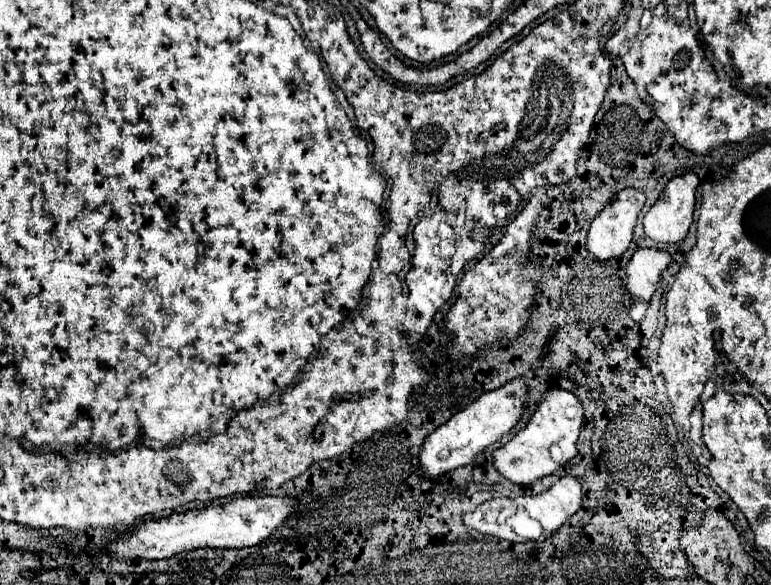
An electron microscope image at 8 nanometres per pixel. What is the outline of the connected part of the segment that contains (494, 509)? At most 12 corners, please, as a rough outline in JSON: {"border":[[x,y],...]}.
{"border":[[562,476],[536,496],[494,498],[464,524],[510,542],[544,542],[580,510]]}

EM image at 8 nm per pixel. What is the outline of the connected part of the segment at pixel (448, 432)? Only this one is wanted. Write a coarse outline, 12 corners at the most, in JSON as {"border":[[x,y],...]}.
{"border":[[528,386],[484,392],[424,440],[420,472],[470,464],[516,426]]}

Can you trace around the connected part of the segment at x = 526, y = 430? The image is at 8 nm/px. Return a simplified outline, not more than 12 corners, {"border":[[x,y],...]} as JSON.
{"border":[[566,390],[494,450],[496,470],[534,484],[570,462],[584,424]]}

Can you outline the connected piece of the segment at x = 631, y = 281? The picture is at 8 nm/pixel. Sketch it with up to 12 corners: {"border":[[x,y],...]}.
{"border":[[640,248],[626,264],[630,316],[642,320],[662,270],[666,250]]}

